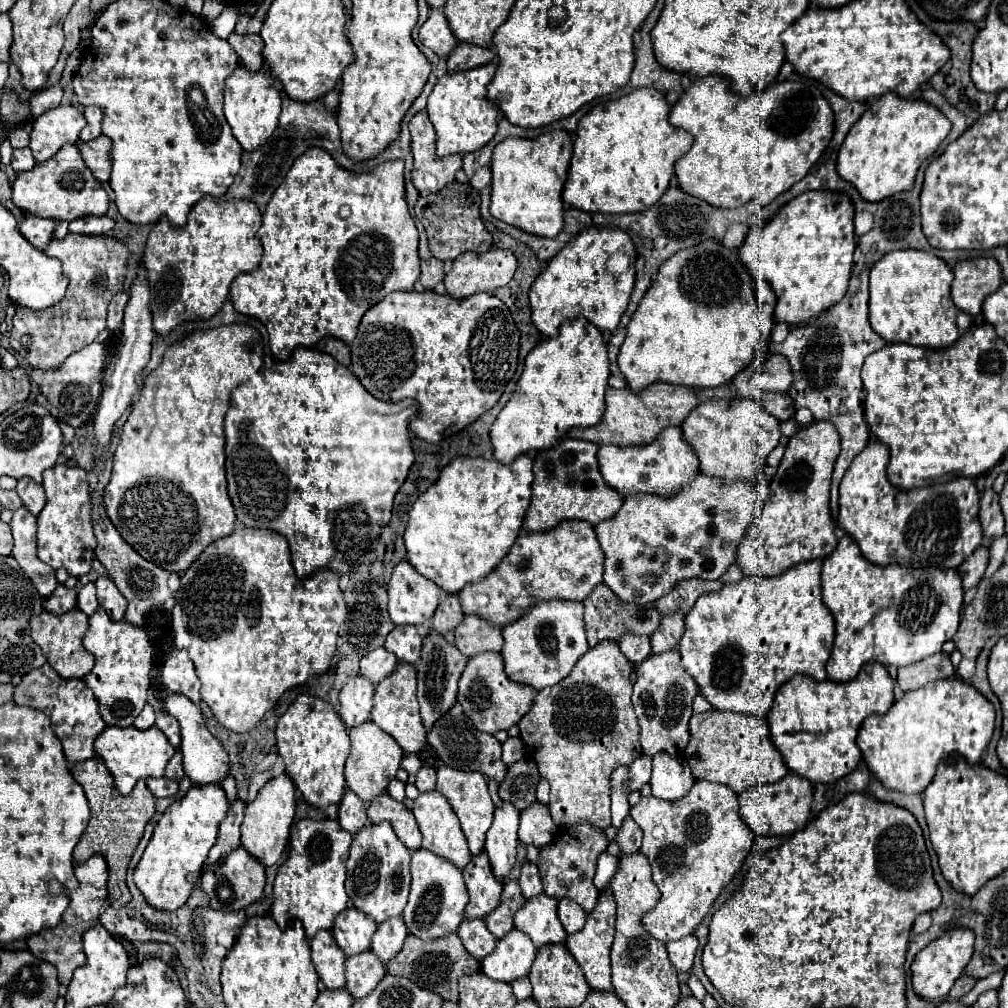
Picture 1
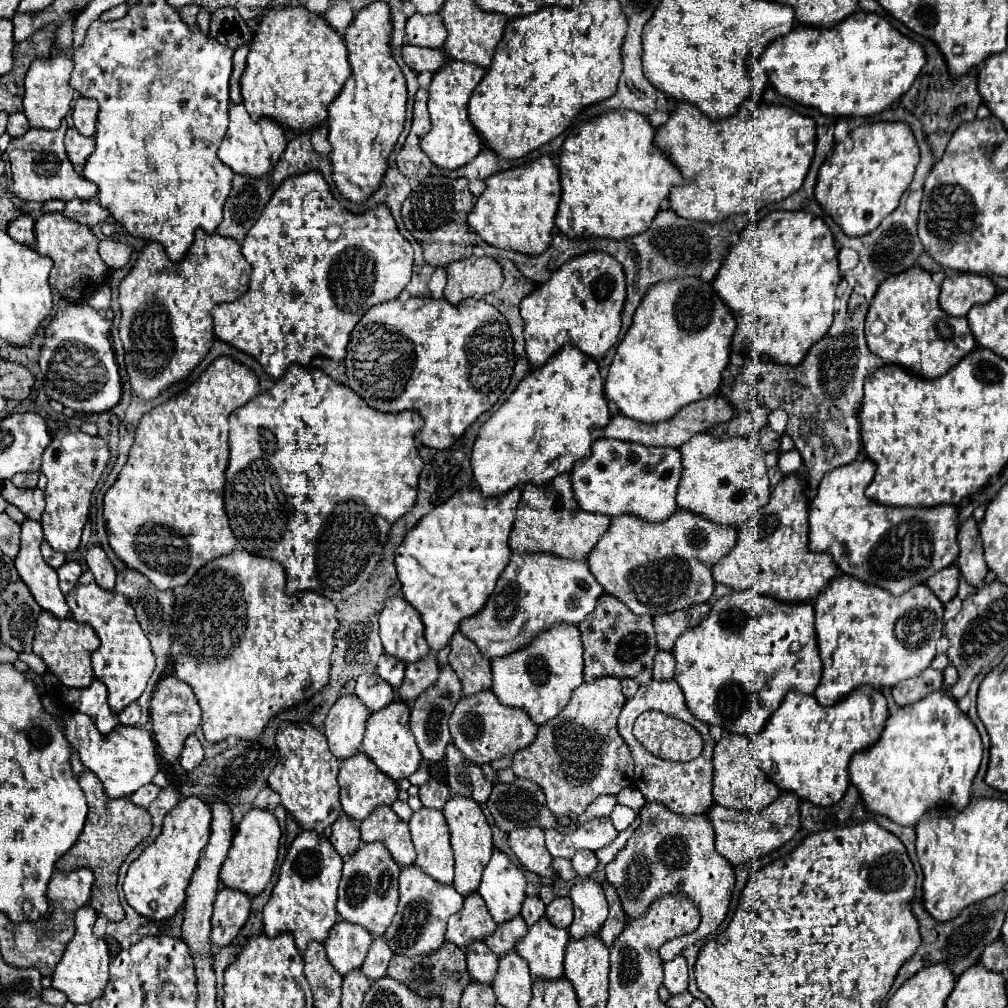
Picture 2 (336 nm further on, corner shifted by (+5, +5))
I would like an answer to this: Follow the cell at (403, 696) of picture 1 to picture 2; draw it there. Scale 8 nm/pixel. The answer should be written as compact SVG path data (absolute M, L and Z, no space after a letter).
M393 701L391 705L387 705L387 709L379 709L379 713L371 715L367 719L361 753L365 753L377 765L377 769L393 781L401 781L401 779L413 775L421 763L421 753L419 753L419 747L415 745L413 733L409 729L409 707L399 705L399 701Z

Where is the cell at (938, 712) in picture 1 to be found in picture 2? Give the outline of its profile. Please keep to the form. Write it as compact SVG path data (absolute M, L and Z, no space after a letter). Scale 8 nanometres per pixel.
M933 691L921 701L889 715L881 741L865 753L855 753L849 779L869 813L885 815L903 827L915 827L927 809L965 809L971 785L981 765L983 745L977 727L959 711L947 691Z

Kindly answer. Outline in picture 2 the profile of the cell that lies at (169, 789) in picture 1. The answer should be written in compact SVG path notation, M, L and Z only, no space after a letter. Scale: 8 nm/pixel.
M149 783L149 785L145 785L145 787L141 787L139 791L135 791L129 799L135 803L135 805L139 805L139 807L149 807L151 805L151 801L159 795L159 787L157 785L153 785L153 783Z

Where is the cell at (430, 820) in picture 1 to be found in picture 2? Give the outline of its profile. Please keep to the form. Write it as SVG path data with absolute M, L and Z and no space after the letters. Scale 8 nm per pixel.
M423 807L413 813L409 829L417 851L415 865L435 881L449 885L453 881L453 851L443 813Z

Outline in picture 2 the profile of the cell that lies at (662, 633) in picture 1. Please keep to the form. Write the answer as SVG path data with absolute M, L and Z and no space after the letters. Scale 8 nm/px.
M657 651L655 667L653 667L653 679L669 681L669 679L673 679L673 669L675 669L673 653L671 651Z

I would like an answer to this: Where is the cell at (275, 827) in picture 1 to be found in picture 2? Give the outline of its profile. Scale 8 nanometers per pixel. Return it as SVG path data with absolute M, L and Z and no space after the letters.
M251 809L239 823L239 831L235 831L231 849L229 849L227 859L219 873L219 881L225 887L243 891L249 897L259 895L271 881L275 861L277 861L279 837L281 837L281 831L279 831L279 823L277 823L275 815L269 811L263 811L263 809Z

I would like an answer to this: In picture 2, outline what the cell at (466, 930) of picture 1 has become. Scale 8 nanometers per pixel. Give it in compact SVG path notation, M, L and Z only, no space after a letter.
M475 941L475 945L471 945L471 949L465 949L465 955L467 955L467 969L473 977L473 981L491 985L497 975L499 957L495 957L483 941Z

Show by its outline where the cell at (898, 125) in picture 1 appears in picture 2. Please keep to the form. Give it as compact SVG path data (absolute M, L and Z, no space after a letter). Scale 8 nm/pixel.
M879 121L859 125L849 137L853 149L845 151L845 145L837 143L833 153L821 165L815 199L847 237L861 237L875 231L879 223L897 209L919 163L919 147L907 123Z

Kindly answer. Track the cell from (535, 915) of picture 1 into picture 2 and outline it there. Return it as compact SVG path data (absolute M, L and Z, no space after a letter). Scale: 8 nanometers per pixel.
M543 917L519 941L515 951L527 961L533 981L555 981L563 977L563 957L569 939L567 931L553 927Z

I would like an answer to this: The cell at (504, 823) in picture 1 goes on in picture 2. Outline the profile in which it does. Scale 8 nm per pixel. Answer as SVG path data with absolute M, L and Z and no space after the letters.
M495 849L489 865L483 871L479 893L493 921L503 923L521 913L521 905L527 897L527 879L505 853Z

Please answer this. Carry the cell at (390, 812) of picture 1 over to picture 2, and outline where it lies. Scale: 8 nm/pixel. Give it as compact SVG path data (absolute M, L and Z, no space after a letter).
M381 805L379 809L375 809L375 813L371 813L371 817L367 817L367 821L359 825L359 829L361 829L361 839L365 843L373 841L383 843L397 865L401 867L413 865L415 849L409 835L409 825L401 821L391 811L391 807Z

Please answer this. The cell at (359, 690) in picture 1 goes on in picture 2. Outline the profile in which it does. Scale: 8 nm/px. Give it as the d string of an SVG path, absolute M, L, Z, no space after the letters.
M343 695L329 709L325 719L325 737L329 751L337 759L347 759L359 753L359 745L365 733L365 721L371 713L363 709L363 703L355 695Z

